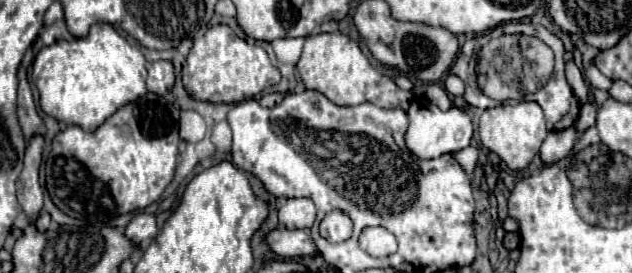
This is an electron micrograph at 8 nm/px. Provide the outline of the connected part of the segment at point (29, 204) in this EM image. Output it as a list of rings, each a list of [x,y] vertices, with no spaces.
[[[43,134],[31,136],[25,150],[23,172],[17,180],[17,200],[33,220],[39,216],[44,203],[44,191],[42,186],[39,186],[39,164],[41,164],[43,142],[45,142]]]

